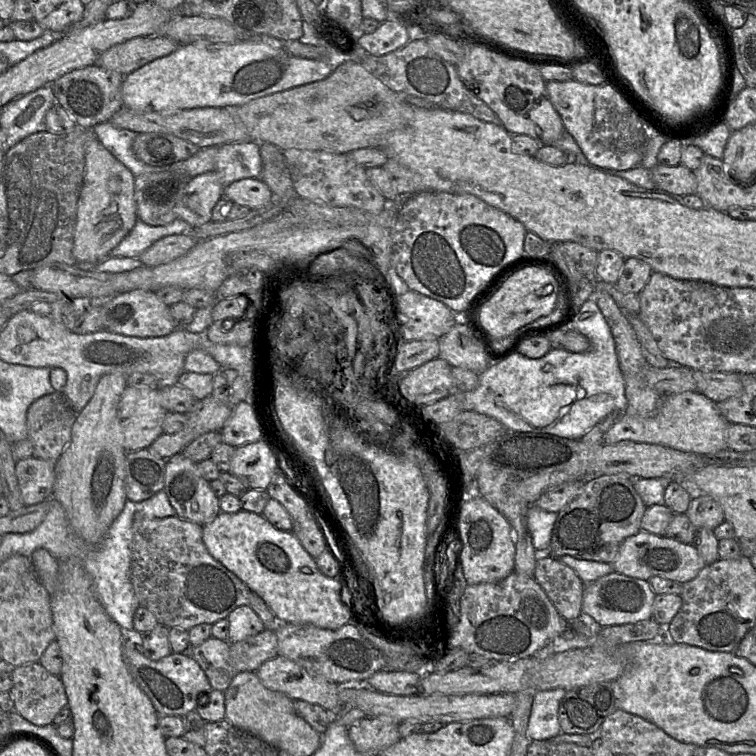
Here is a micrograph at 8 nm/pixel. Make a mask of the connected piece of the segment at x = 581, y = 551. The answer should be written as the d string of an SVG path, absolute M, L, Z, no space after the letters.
M627 474L603 475L585 482L580 493L558 512L550 539L551 557L569 555L610 564L622 542L641 531L646 508L635 490L634 479Z

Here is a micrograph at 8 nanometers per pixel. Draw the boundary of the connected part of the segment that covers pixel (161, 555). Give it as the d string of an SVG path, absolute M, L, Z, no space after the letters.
M135 515L130 563L130 579L140 606L150 610L159 625L190 630L199 624L214 624L227 618L236 607L249 605L250 589L231 571L215 560L203 542L203 526L177 515L149 519Z

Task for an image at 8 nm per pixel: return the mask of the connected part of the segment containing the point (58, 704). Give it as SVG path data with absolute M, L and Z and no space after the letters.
M29 663L13 669L13 685L10 694L14 701L14 711L37 726L53 724L58 712L68 706L65 687L58 676L52 675L40 663Z

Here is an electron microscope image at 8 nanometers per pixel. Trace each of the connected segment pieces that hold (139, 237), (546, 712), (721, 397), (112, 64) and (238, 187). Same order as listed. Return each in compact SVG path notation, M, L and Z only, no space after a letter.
M175 219L164 226L151 226L143 221L137 221L130 233L110 253L110 257L138 258L145 250L160 239L177 234L191 232L188 223Z
M554 688L536 693L527 724L530 740L547 740L562 732L558 709L566 692L563 688Z
M694 371L697 391L715 403L727 400L743 389L742 374Z
M162 35L136 37L110 47L99 57L96 65L125 77L151 61L171 54L179 46Z
M260 178L235 181L223 189L223 197L251 210L264 207L274 200L270 188Z

